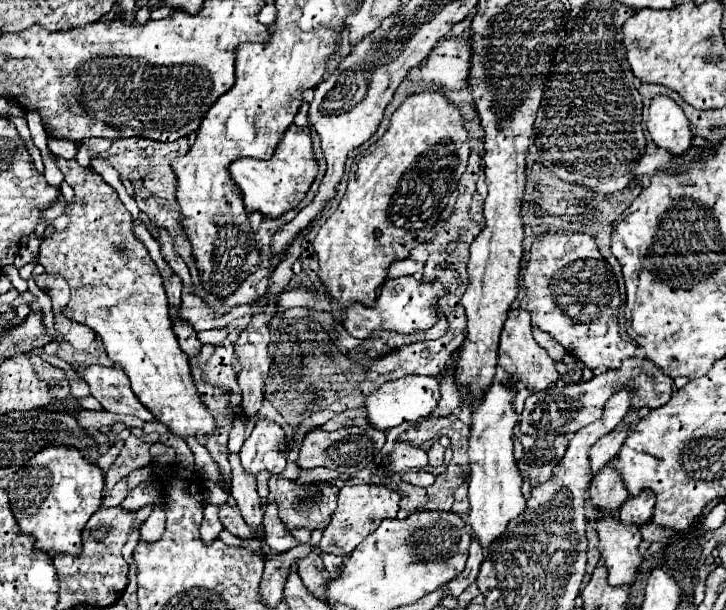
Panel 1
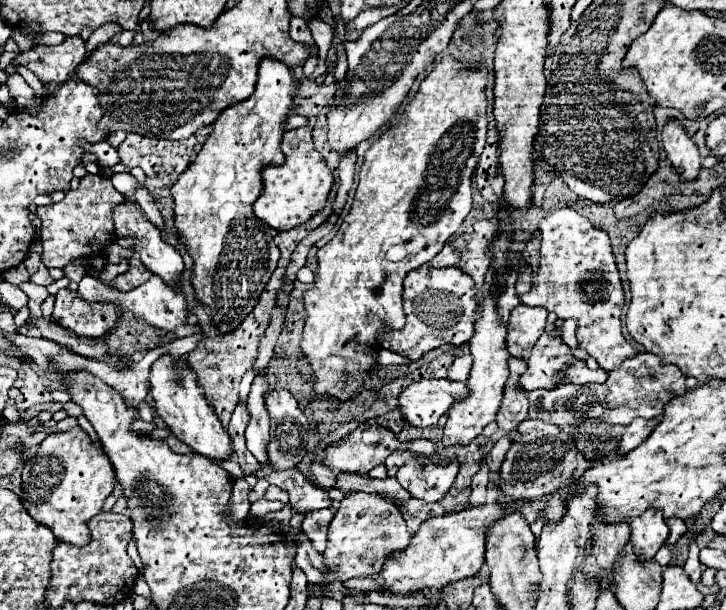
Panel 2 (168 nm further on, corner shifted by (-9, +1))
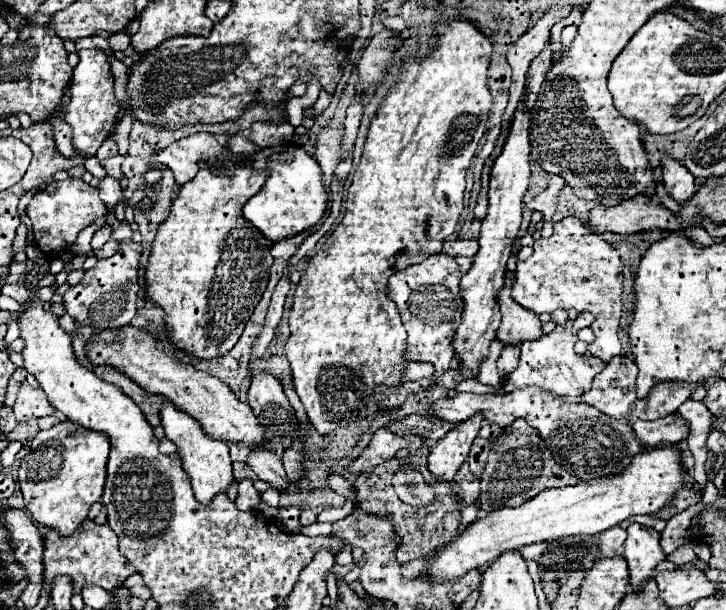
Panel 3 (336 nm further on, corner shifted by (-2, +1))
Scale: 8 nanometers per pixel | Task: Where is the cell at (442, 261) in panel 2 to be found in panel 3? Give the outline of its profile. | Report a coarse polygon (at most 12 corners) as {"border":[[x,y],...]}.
{"border":[[456,239],[443,244],[442,253],[450,257],[474,257],[478,243]]}

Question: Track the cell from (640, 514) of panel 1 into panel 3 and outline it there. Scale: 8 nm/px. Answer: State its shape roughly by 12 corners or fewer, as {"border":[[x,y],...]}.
{"border":[[632,523],[624,559],[630,585],[640,589],[666,559],[660,533]]}

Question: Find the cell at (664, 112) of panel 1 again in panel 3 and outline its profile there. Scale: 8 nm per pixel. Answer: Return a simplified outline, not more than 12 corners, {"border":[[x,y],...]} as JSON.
{"border":[[666,153],[664,185],[678,203],[694,195],[694,175]]}

